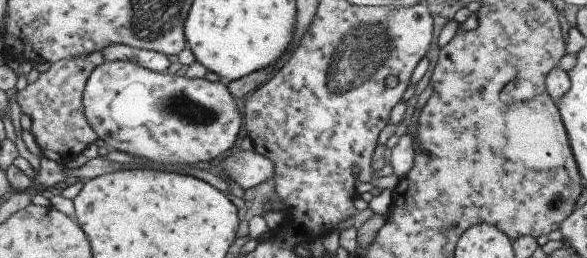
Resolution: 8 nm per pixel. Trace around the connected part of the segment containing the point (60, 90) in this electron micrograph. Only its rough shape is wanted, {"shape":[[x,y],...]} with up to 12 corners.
{"shape":[[99,51],[51,63],[17,93],[44,158],[95,142],[82,108]]}

